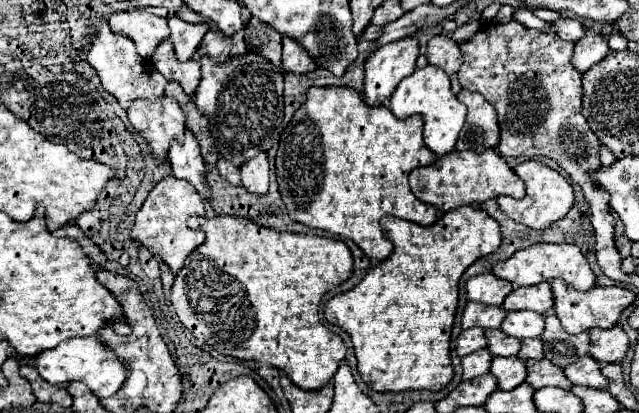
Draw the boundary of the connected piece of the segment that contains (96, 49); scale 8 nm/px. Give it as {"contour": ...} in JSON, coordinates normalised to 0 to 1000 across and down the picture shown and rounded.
{"contour":[[[142,39],[139,53],[142,53],[139,68],[146,73],[146,82],[136,87],[136,102],[142,107],[139,131],[136,131],[136,150],[152,169],[152,184],[158,189],[161,213],[171,228],[177,228],[192,262],[199,262],[202,247],[211,237],[236,237],[239,242],[239,237],[252,232],[261,194],[243,165],[236,174],[233,160],[227,160],[224,140],[214,136],[214,121],[208,116],[208,97],[202,97],[202,87],[189,87],[189,82],[174,77],[164,44]]]}

